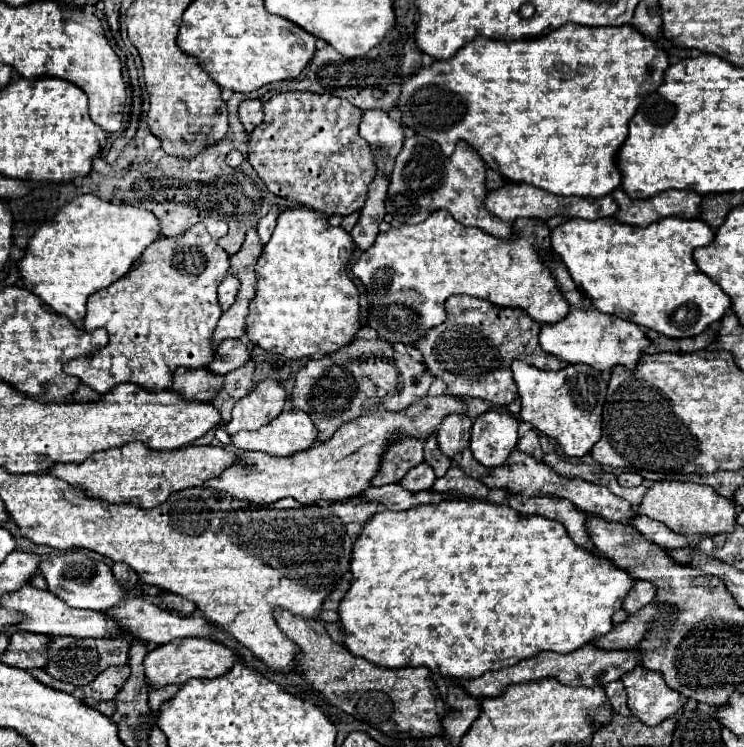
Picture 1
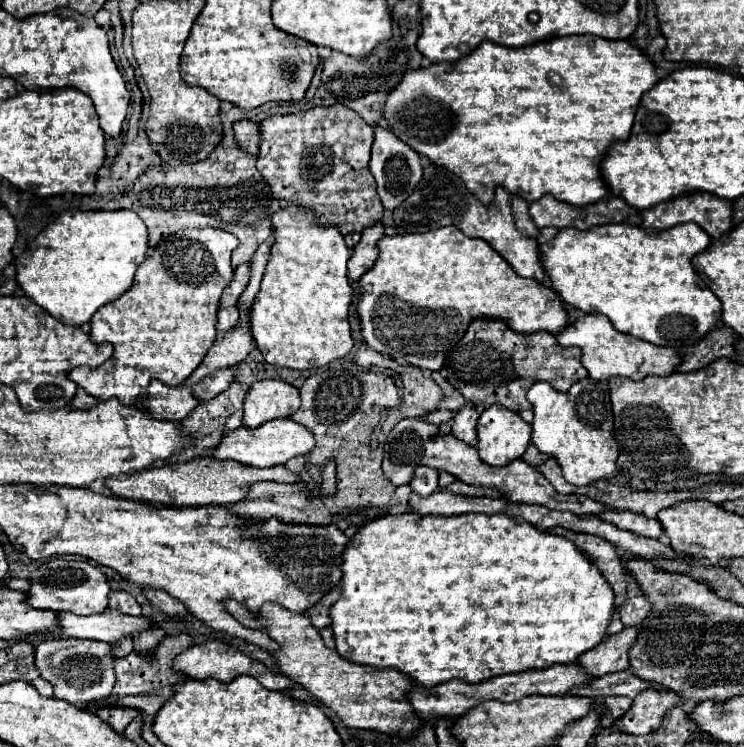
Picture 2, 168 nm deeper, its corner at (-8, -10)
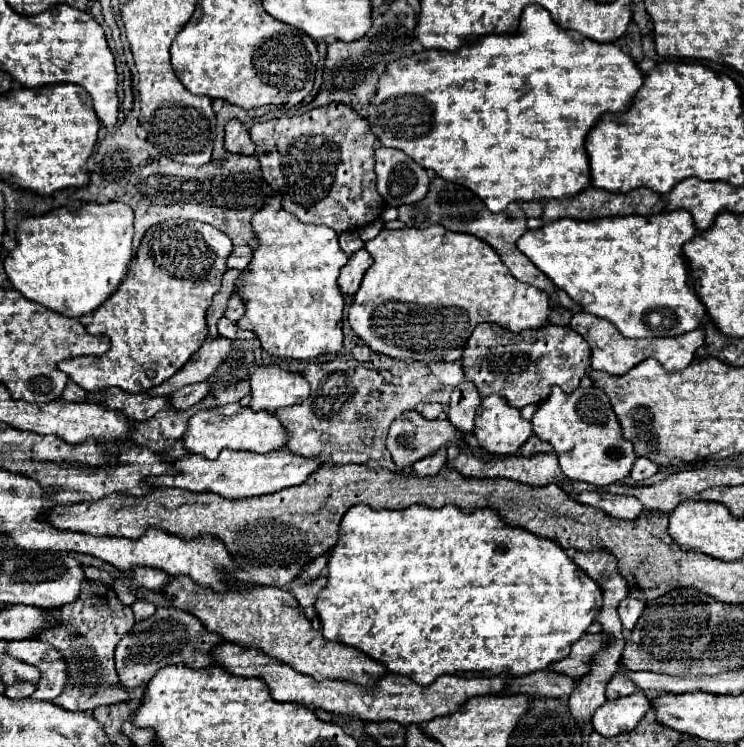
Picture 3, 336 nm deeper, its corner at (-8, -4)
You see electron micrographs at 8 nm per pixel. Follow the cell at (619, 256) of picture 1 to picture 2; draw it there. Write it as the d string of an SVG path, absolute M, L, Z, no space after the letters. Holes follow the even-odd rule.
M612 223L612 225L600 225L600 227L592 227L588 231L580 231L580 229L560 229L556 233L556 237L544 245L540 245L540 263L544 267L544 271L550 277L552 289L562 297L564 303L584 311L584 313L602 313L606 315L614 329L618 329L620 333L638 337L642 341L648 341L652 345L662 345L662 347L688 347L698 343L718 321L720 321L720 303L718 297L706 287L706 283L696 275L694 267L692 267L692 257L700 251L704 251L710 245L710 237L706 235L706 231L702 231L696 223L680 223L676 227L664 229L664 231L652 231L652 229L644 229L644 227L636 227L636 225L624 225L624 223Z

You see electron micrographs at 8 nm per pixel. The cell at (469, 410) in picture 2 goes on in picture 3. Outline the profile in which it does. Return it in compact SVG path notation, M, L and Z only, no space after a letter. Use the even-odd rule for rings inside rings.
M464 381L452 391L450 407L448 407L448 419L450 423L464 435L468 435L474 429L474 415L480 405L480 395L474 383Z

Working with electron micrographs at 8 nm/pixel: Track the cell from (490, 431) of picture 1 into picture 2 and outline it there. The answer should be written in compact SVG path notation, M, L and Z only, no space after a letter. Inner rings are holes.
M490 405L482 411L476 431L478 441L474 447L480 457L484 463L500 467L524 455L532 427L518 413L500 405Z

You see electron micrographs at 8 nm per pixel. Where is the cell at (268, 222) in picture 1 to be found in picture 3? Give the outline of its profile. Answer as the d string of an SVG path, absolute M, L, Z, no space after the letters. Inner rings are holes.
M236 291L234 295L232 295L232 299L228 301L228 307L226 307L226 317L230 317L230 321L240 321L242 319L242 315L246 313L246 303L244 303L244 299L240 297L240 293Z

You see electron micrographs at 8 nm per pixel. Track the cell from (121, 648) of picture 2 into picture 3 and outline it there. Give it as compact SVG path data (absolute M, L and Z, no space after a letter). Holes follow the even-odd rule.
M84 581L78 599L60 609L52 609L52 615L60 621L60 625L42 631L38 639L52 643L62 653L62 657L68 661L70 673L62 697L54 699L56 705L68 711L92 713L100 705L112 705L142 697L142 689L124 689L114 669L114 647L126 633L132 633L136 621L132 609L118 601L112 587L98 581Z

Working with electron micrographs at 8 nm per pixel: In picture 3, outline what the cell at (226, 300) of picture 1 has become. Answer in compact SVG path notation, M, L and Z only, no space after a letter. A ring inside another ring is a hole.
M222 317L222 319L218 321L218 333L220 333L222 337L228 337L228 339L254 339L254 337L256 337L252 331L242 331L242 329L238 329L238 325L232 323L232 321L228 321L226 317Z

